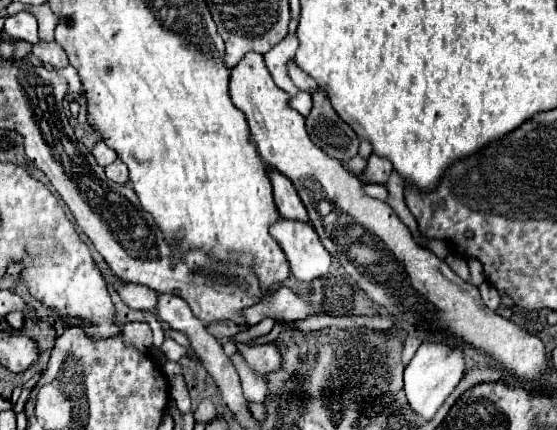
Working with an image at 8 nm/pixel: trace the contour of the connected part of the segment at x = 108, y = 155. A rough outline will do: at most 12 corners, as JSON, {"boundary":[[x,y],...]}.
{"boundary":[[104,142],[92,148],[92,156],[102,168],[118,158]]}

